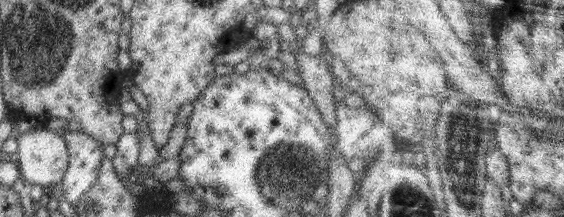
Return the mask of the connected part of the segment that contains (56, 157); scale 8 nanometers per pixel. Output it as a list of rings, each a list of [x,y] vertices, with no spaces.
[[[36,129],[18,138],[18,168],[24,181],[49,190],[65,176],[69,152],[59,132]]]

